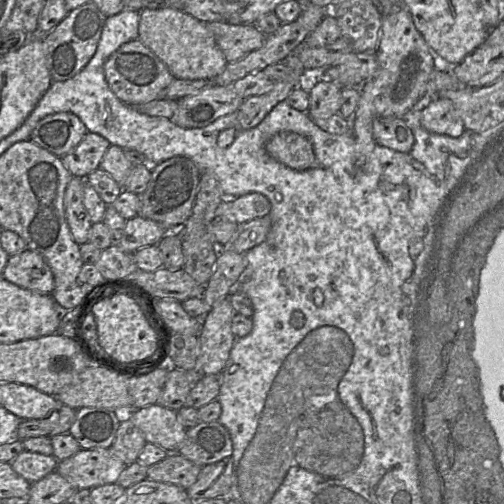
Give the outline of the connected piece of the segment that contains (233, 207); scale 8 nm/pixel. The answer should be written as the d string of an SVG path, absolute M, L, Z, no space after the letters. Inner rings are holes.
M252 192L234 198L224 198L216 210L216 219L243 224L261 218L271 210L269 200L261 193Z

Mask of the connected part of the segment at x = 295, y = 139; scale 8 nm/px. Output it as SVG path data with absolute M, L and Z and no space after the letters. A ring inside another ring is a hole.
M282 132L275 135L266 144L266 150L277 161L295 170L305 170L317 165L311 144L294 133Z

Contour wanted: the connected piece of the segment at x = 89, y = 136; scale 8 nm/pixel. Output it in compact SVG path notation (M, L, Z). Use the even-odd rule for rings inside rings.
M87 132L78 146L70 153L61 157L61 160L72 177L86 179L91 172L100 168L101 160L110 145L111 144L101 135L97 133Z

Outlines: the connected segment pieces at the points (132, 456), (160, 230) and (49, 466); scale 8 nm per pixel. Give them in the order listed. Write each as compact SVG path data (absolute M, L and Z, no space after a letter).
M125 420L119 424L111 449L126 465L130 465L138 461L146 443L142 432L133 422Z
M136 215L126 220L121 238L114 243L126 252L135 253L140 248L158 245L168 233L161 224Z
M23 451L10 464L17 474L33 484L56 471L58 460L53 455Z

